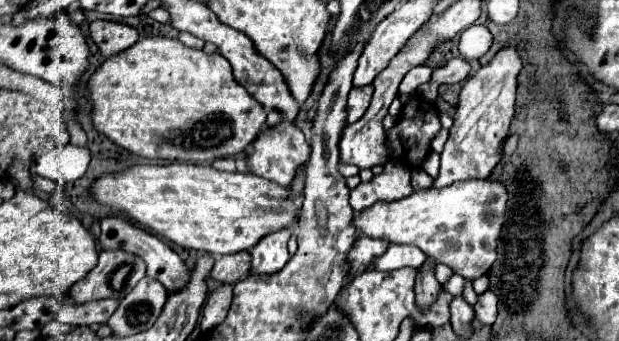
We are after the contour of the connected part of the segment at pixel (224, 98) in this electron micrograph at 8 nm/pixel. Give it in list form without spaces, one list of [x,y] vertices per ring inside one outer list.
[[[143,38],[125,52],[107,58],[89,80],[93,124],[117,146],[145,158],[163,158],[203,164],[243,152],[265,126],[265,108],[245,92],[231,74],[231,64],[221,54],[205,54],[171,38]]]

